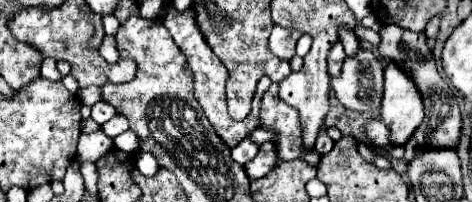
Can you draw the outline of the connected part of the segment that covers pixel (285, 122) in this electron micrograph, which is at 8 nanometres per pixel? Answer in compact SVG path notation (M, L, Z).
M274 82L270 90L262 98L262 110L260 110L260 120L262 128L274 128L278 130L278 160L296 160L302 158L312 166L318 166L320 156L316 150L312 154L300 154L300 118L298 112L284 104L278 96L280 86Z

